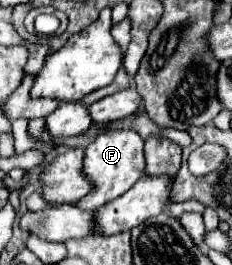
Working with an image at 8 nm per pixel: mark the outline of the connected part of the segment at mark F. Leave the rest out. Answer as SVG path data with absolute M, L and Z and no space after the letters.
M113 130L101 132L87 148L83 158L83 174L91 182L91 190L75 204L81 210L95 212L103 204L119 198L131 184L135 184L145 170L145 156L143 156L143 138L135 130Z

